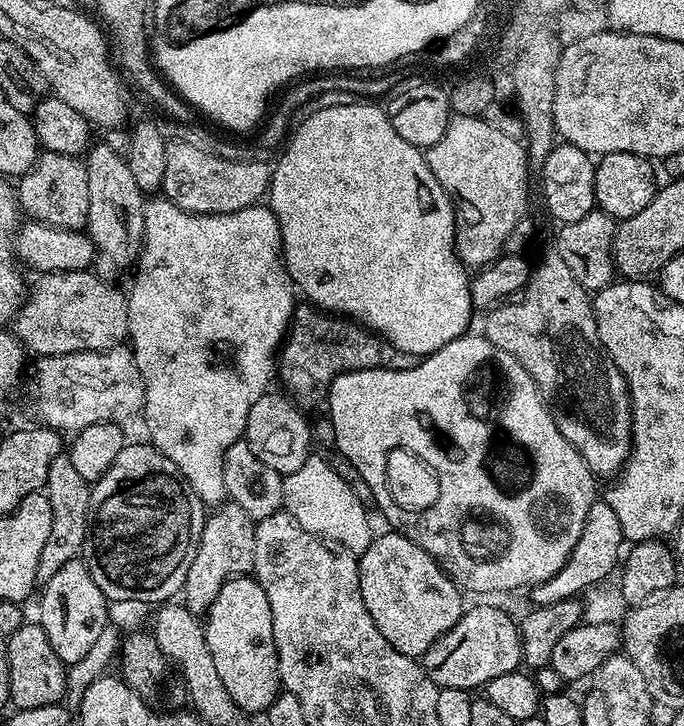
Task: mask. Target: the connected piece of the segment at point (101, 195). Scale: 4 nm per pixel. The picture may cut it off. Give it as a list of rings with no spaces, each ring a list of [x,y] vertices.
[[[103,142],[93,143],[86,153],[86,179],[90,182],[90,214],[86,231],[96,248],[94,268],[99,275],[112,278],[123,268],[131,269],[139,257],[144,242],[146,196],[138,182],[134,182],[127,159]]]

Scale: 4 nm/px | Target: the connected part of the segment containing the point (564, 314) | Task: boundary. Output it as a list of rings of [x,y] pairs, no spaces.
[[[548,250],[540,261],[535,261],[519,299],[501,303],[485,315],[489,316],[484,320],[482,335],[491,344],[506,350],[518,362],[522,362],[530,378],[534,378],[558,430],[562,430],[566,442],[570,442],[570,446],[582,454],[588,469],[597,477],[612,478],[628,461],[632,449],[632,397],[628,394],[626,378],[600,341],[592,301],[590,293],[580,285],[578,278],[574,278],[570,266],[566,266],[566,262],[562,262],[554,250]]]

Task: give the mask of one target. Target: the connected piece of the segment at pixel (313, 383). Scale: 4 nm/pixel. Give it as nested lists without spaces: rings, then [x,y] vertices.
[[[306,302],[293,309],[289,330],[278,354],[276,374],[285,388],[283,391],[301,412],[320,416],[311,425],[317,445],[336,443],[332,419],[325,414],[328,411],[328,387],[344,372],[379,367],[383,363],[381,345],[381,339],[371,329],[350,318],[327,313]]]

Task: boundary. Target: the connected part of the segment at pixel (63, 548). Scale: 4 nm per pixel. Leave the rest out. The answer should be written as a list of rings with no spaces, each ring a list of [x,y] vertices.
[[[61,454],[50,462],[50,474],[46,474],[46,482],[43,486],[50,502],[50,535],[47,536],[42,546],[42,554],[38,554],[37,585],[43,586],[66,566],[68,560],[75,560],[85,551],[88,539],[88,507],[92,497],[90,482],[78,474],[74,462],[66,454]]]

